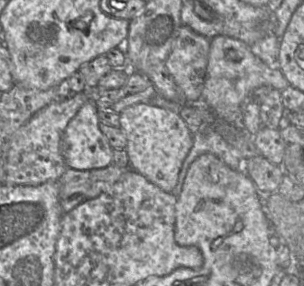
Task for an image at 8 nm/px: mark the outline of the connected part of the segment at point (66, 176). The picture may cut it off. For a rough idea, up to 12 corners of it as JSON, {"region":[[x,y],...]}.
{"region":[[68,168],[59,179],[64,214],[86,200],[90,171]]}

